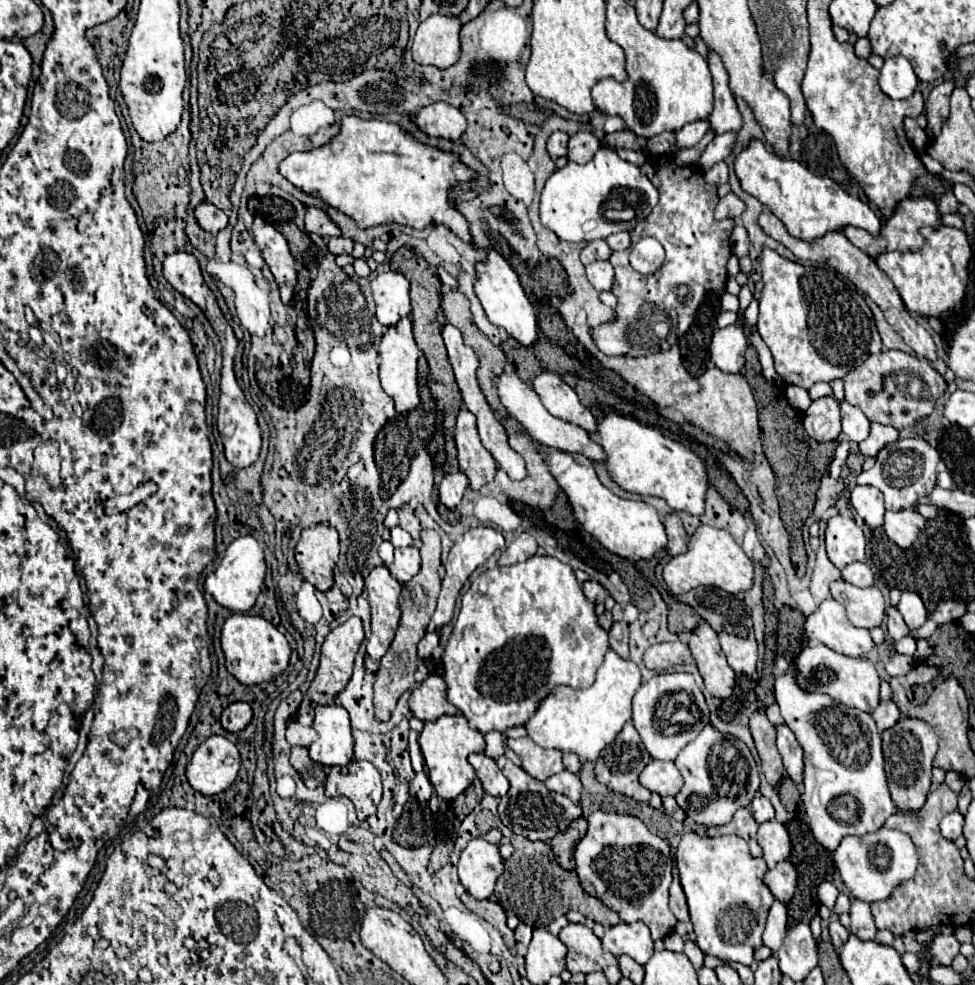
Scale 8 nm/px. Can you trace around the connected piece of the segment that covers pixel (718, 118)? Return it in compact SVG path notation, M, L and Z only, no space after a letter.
M708 49L708 67L714 79L714 111L710 115L710 125L716 135L726 131L738 131L742 127L742 115L736 105L736 97L728 87L728 71L720 55Z

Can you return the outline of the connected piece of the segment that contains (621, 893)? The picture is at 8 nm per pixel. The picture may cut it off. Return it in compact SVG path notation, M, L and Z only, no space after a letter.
M596 811L588 817L588 823L588 833L574 851L576 873L582 887L608 909L616 911L624 923L642 919L650 927L652 939L664 939L676 925L668 909L674 863L670 845L662 837L650 833L638 817Z

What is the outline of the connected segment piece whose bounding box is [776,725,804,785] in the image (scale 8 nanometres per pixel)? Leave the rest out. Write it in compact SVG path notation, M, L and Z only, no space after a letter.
M786 725L778 727L778 739L776 739L776 743L778 743L778 751L780 751L782 759L784 759L786 773L790 775L790 779L796 785L800 785L802 783L802 757L804 755L802 755L802 747L796 741L794 733L790 731L790 727L786 727Z

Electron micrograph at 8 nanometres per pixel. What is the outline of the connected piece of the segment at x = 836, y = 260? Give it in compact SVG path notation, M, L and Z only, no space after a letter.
M762 213L760 219L758 219L758 223L760 223L760 227L762 227L772 239L776 239L776 241L782 243L786 249L790 249L798 259L828 263L828 265L832 265L838 273L842 273L844 277L848 277L860 291L864 291L864 293L884 311L886 321L894 327L894 331L898 331L898 333L902 335L902 339L916 351L918 357L928 359L928 361L936 361L936 345L934 345L930 333L928 333L922 325L918 325L916 319L906 311L900 293L896 291L896 287L894 287L894 283L888 279L888 275L886 275L882 269L878 269L876 261L870 259L864 251L860 251L856 245L852 245L852 243L844 237L844 233L832 231L832 233L826 233L822 239L816 239L816 241L812 241L812 243L806 243L806 241L800 241L800 239L794 239L794 237L786 231L784 223L782 223L778 217L774 217L772 213Z

